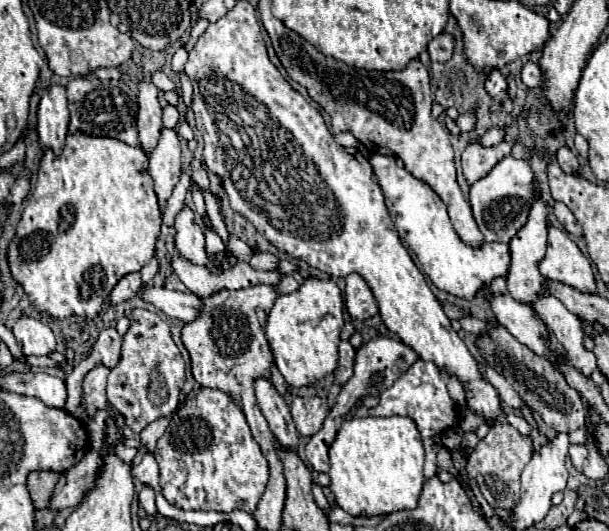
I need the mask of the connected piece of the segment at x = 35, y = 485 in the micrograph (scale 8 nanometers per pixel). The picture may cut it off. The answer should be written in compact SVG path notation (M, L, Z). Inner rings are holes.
M33 471L27 479L27 489L31 493L35 509L45 509L49 505L49 499L53 495L55 483L59 481L59 475L53 471Z

